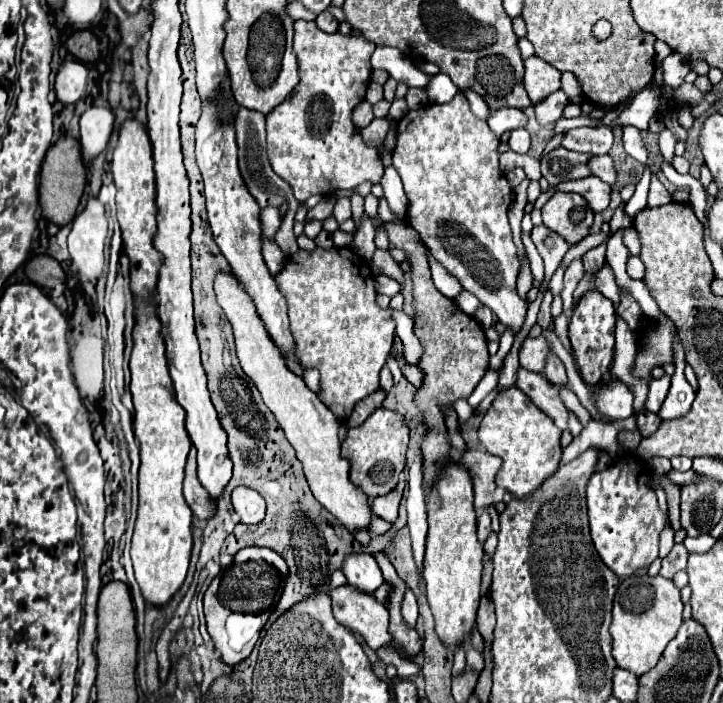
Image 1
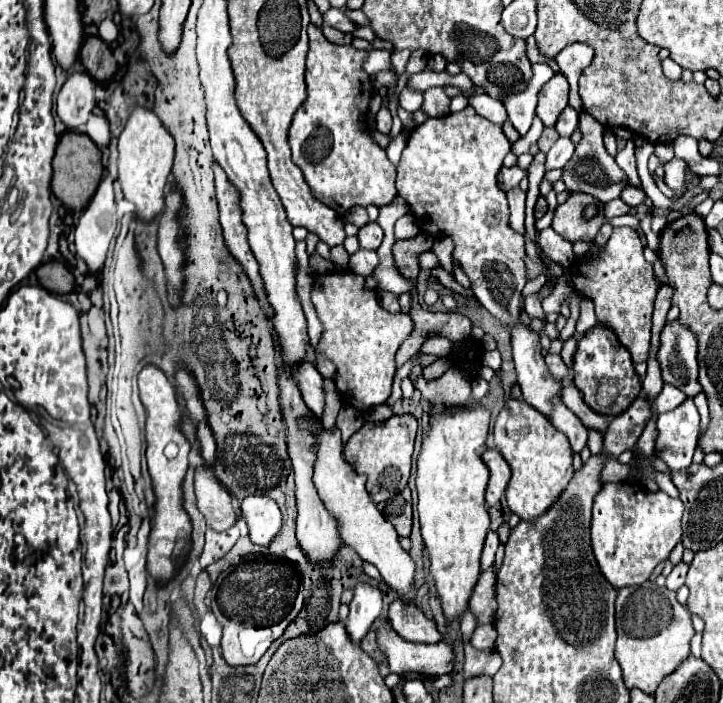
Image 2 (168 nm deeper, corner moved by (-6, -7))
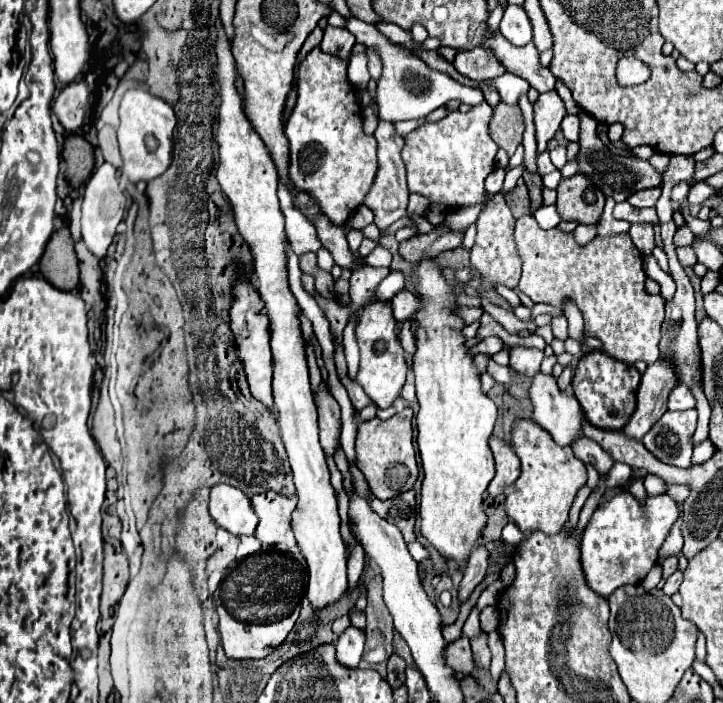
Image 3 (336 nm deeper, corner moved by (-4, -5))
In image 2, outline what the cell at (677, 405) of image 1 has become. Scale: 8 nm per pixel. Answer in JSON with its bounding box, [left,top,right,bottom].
[656,398,700,470]

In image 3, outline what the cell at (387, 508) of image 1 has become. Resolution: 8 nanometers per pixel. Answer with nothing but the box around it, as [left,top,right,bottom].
[366,490,416,542]

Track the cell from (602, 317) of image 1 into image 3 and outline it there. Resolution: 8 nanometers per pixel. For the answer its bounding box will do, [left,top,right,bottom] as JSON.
[572,350,640,430]

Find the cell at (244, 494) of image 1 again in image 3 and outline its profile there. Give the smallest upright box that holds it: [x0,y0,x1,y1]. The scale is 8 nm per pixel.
[250,492,296,546]

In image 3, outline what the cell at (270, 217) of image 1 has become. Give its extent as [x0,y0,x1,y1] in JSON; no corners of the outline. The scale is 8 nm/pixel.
[214,20,346,608]

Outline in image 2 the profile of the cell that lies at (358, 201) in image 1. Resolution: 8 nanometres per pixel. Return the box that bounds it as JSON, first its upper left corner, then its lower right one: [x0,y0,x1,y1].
[358,222,384,250]

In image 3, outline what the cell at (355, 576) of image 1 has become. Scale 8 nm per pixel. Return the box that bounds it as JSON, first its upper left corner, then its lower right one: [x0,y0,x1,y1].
[336,626,366,668]

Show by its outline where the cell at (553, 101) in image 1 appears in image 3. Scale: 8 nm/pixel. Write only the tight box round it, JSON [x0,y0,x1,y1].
[560,114,580,142]

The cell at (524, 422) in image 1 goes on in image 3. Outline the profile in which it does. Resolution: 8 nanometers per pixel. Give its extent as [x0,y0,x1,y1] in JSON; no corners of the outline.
[504,418,586,534]

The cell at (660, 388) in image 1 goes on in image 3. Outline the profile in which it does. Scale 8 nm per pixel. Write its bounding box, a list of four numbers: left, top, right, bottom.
[668,386,694,410]

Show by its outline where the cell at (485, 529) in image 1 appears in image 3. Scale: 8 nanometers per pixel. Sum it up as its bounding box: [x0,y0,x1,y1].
[458,546,488,602]

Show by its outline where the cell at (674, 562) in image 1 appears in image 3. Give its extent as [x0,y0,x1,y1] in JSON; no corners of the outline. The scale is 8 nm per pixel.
[664,570,682,596]

